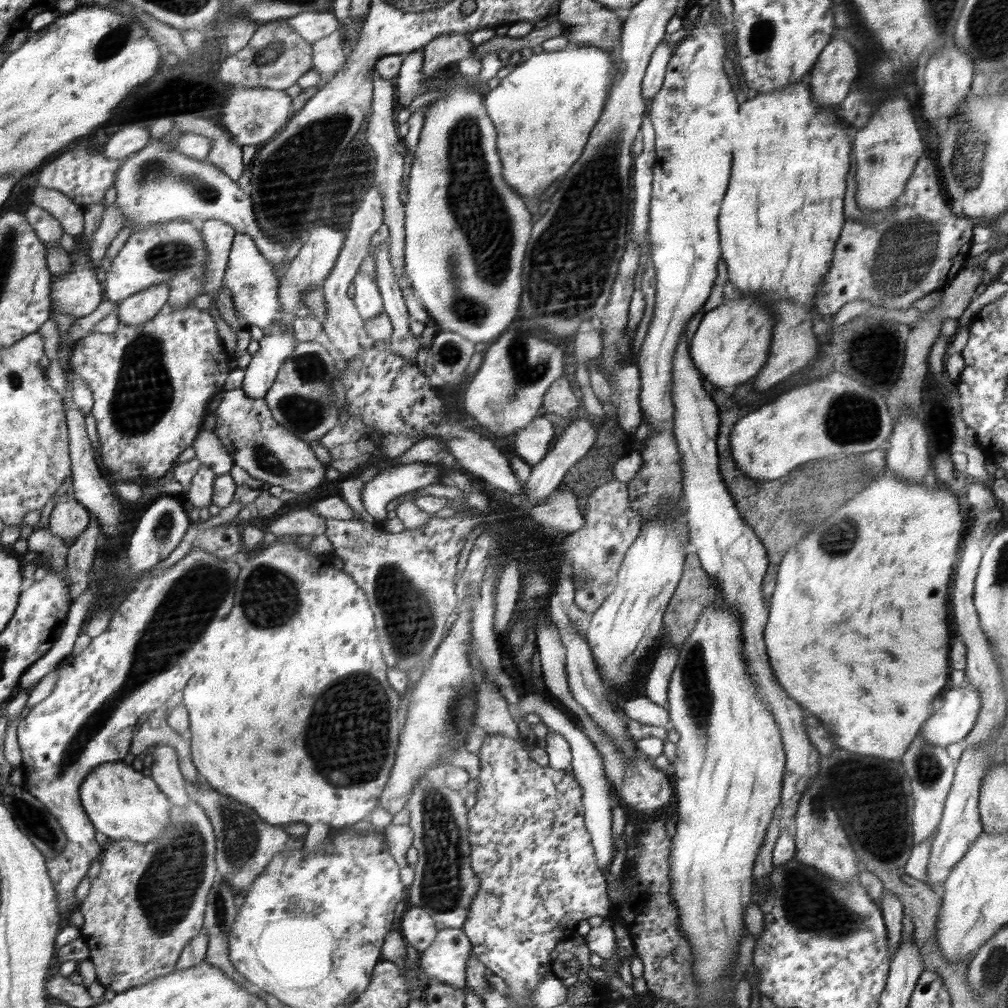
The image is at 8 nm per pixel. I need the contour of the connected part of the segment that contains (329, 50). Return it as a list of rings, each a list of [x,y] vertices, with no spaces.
[[[339,29],[311,45],[315,69],[328,76],[336,75],[339,70],[343,70],[347,63],[348,56],[344,55],[343,44],[340,43],[340,36],[343,36],[344,30]]]

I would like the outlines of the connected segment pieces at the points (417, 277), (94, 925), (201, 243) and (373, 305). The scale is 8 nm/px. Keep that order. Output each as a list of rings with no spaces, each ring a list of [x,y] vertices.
[[[438,73],[430,80],[430,91],[446,92],[440,100],[429,103],[426,114],[423,118],[423,126],[419,135],[419,141],[414,152],[414,158],[410,173],[408,174],[408,198],[407,198],[407,273],[411,280],[411,288],[414,289],[418,298],[423,300],[424,308],[430,313],[437,326],[444,331],[460,333],[468,340],[475,342],[486,342],[492,338],[498,338],[508,324],[514,320],[518,314],[518,302],[522,294],[522,258],[526,250],[526,242],[530,238],[530,228],[532,228],[532,216],[524,206],[524,200],[512,192],[504,180],[500,178],[502,166],[500,166],[500,156],[496,152],[496,130],[492,126],[493,122],[488,118],[485,104],[482,104],[482,96],[474,89],[464,88],[460,78],[452,77],[450,74]]]
[[[194,796],[190,804],[188,808],[174,804],[170,826],[160,835],[160,840],[154,840],[152,844],[142,844],[132,839],[111,842],[101,860],[101,871],[92,881],[90,894],[83,901],[81,910],[86,925],[81,930],[81,938],[90,946],[90,959],[96,966],[98,981],[117,994],[174,973],[188,945],[204,930],[208,896],[218,876],[218,838],[212,817],[208,816],[204,806]]]
[[[186,220],[162,222],[141,228],[127,240],[112,264],[107,264],[106,298],[121,302],[157,284],[171,284],[169,310],[184,310],[205,294],[209,248],[196,223]]]
[[[357,273],[351,288],[351,299],[365,322],[383,312],[383,298],[372,275]]]

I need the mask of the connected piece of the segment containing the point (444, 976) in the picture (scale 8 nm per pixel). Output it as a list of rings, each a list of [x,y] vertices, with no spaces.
[[[446,927],[438,931],[434,942],[421,954],[420,971],[424,974],[423,980],[440,980],[446,986],[464,990],[467,987],[467,962],[473,952],[474,946],[463,929]]]

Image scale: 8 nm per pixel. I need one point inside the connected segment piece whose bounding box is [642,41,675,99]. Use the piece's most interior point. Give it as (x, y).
(653, 79)

